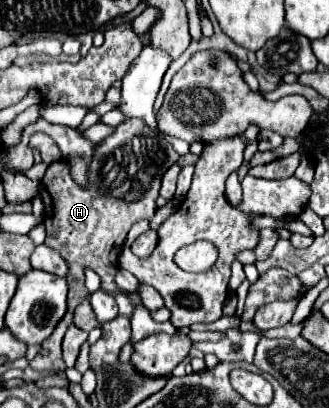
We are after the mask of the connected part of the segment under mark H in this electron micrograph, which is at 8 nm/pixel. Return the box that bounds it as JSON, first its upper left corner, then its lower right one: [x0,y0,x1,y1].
[31,120,179,372]

